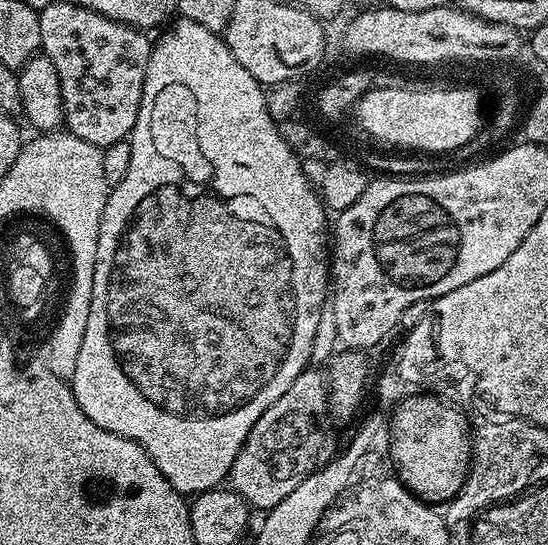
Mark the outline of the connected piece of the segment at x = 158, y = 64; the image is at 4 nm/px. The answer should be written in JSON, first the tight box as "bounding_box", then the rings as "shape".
{"bounding_box":[71,17,331,495],"shape":[[[186,17],[174,20],[165,31],[166,33],[158,41],[156,38],[152,42],[153,50],[147,63],[147,75],[143,83],[139,115],[129,141],[131,167],[127,167],[127,175],[123,175],[120,183],[110,188],[109,198],[105,201],[105,206],[103,207],[103,215],[99,223],[97,254],[95,255],[91,307],[87,315],[87,331],[83,331],[83,347],[79,347],[79,360],[75,363],[75,375],[71,379],[71,388],[75,399],[79,403],[79,407],[87,415],[87,419],[91,419],[99,427],[103,427],[115,435],[126,437],[143,446],[149,458],[155,463],[155,467],[159,467],[159,471],[165,476],[167,483],[171,483],[171,487],[175,487],[177,493],[196,495],[208,489],[218,488],[228,478],[231,471],[231,463],[235,463],[235,455],[239,455],[239,451],[243,447],[251,427],[255,427],[259,415],[263,415],[263,411],[267,411],[267,407],[271,407],[271,403],[275,403],[275,399],[279,399],[279,395],[283,395],[283,391],[287,391],[287,387],[291,387],[291,383],[295,383],[297,376],[310,364],[312,343],[315,341],[319,315],[331,289],[331,253],[327,248],[327,225],[325,229],[327,210],[319,196],[318,190],[314,186],[313,189],[309,186],[309,177],[301,170],[301,166],[303,166],[302,159],[284,141],[284,137],[278,129],[278,122],[273,122],[273,117],[269,114],[269,105],[265,102],[266,90],[261,82],[253,78],[251,71],[247,71],[247,67],[243,67],[243,63],[239,63],[239,59],[235,59],[235,55],[231,55],[231,51],[226,47],[224,36],[221,33],[212,33],[207,27],[199,27],[199,23],[191,23],[191,19]]]}

